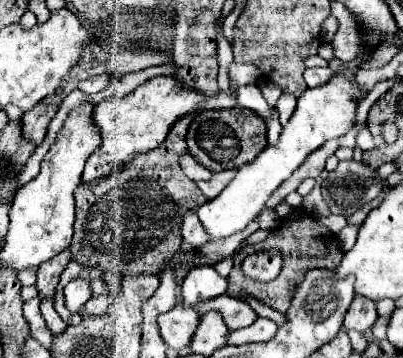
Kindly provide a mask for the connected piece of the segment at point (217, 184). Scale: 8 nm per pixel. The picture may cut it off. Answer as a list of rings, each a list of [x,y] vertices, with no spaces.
[[[218,172],[218,174],[212,174],[212,178],[208,182],[198,182],[198,188],[204,192],[204,196],[208,200],[212,200],[212,198],[216,198],[230,184],[234,174],[236,172]]]

